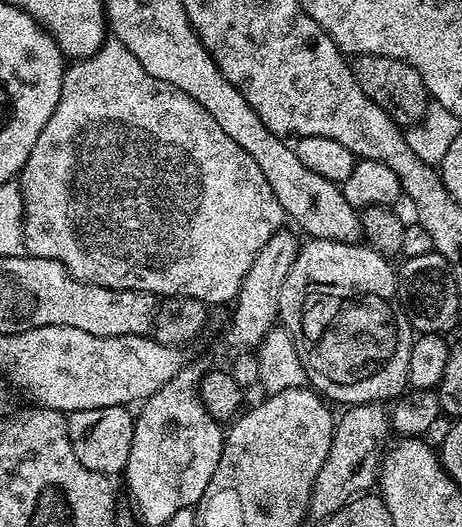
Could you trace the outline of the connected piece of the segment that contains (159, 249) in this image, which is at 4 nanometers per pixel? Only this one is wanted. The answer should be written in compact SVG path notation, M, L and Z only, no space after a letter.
M114 38L92 56L77 59L65 67L58 106L54 106L50 120L42 126L42 134L38 134L34 150L30 150L30 158L24 164L18 183L24 191L24 250L27 255L62 262L70 275L87 284L106 286L110 290L151 292L160 298L185 296L200 300L206 306L235 301L240 293L240 283L246 278L258 250L262 250L272 235L286 224L286 213L278 198L274 198L270 182L266 182L262 170L258 170L258 162L254 162L238 142L227 136L218 122L214 122L214 118L210 118L210 114L190 98L190 94L182 94L182 90L146 74L138 58L134 58L134 54Z

